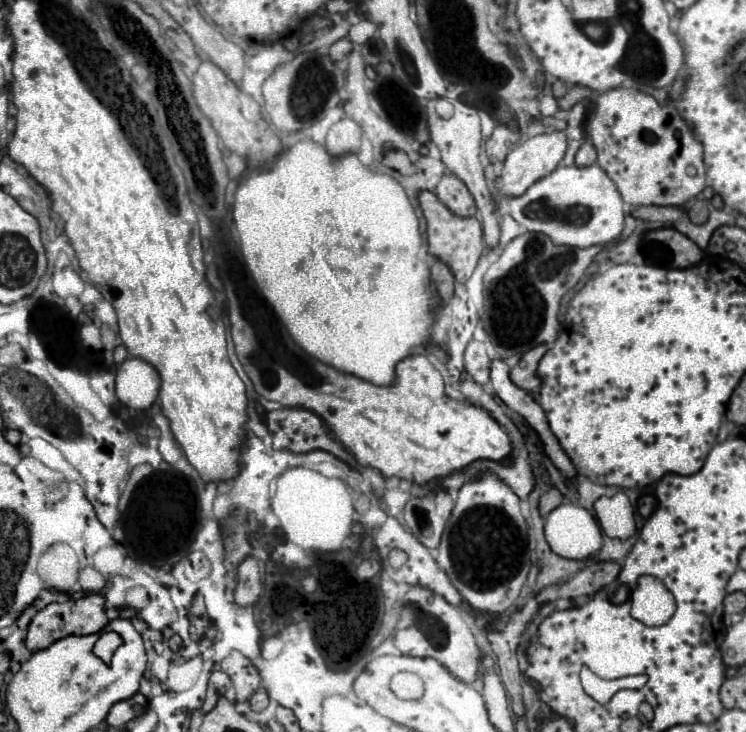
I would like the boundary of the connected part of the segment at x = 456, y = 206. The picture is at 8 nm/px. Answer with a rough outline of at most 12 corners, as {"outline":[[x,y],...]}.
{"outline":[[454,174],[442,176],[436,196],[458,216],[474,216],[472,194]]}

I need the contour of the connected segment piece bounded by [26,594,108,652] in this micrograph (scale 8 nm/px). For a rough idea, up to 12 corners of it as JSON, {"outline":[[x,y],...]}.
{"outline":[[104,598],[54,602],[32,618],[26,646],[48,648],[108,624]]}

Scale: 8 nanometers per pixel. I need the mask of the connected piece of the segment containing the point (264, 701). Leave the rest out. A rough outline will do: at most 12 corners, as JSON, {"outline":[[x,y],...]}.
{"outline":[[256,690],[250,698],[252,710],[260,712],[268,706],[266,690]]}

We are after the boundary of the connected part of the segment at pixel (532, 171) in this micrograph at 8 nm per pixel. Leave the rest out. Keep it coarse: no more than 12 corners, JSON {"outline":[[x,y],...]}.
{"outline":[[544,132],[514,146],[494,180],[520,196],[564,158],[568,134]]}

